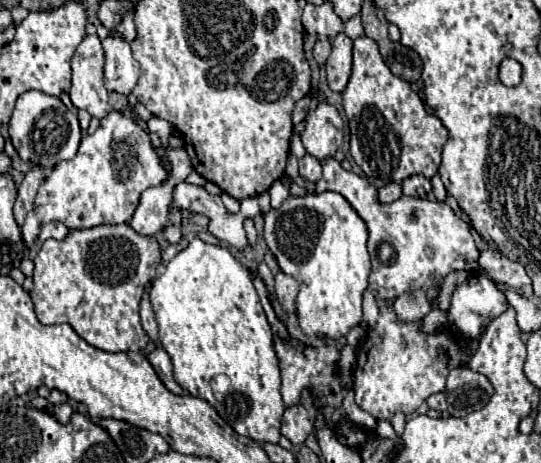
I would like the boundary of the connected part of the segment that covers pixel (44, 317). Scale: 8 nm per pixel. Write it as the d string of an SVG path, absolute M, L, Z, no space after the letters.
M128 224L96 226L90 230L72 230L62 242L46 240L34 258L34 290L30 292L36 316L42 324L70 324L78 336L82 336L94 348L106 352L142 350L148 342L148 334L140 324L140 298L144 286L156 278L156 266L160 264L162 250L156 240L136 234Z

